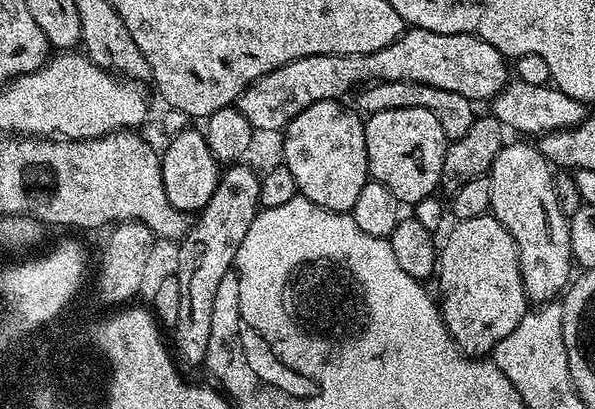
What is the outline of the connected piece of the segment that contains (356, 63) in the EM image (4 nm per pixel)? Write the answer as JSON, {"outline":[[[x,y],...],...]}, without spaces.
{"outline":[[[414,27],[408,28],[389,47],[365,55],[309,55],[285,63],[269,75],[257,79],[239,96],[237,108],[260,134],[274,129],[286,130],[287,125],[305,107],[318,101],[346,98],[346,93],[358,90],[372,81],[408,81],[441,87],[441,91],[457,91],[473,103],[490,102],[509,80],[509,61],[485,39],[472,33],[438,33]]]}

